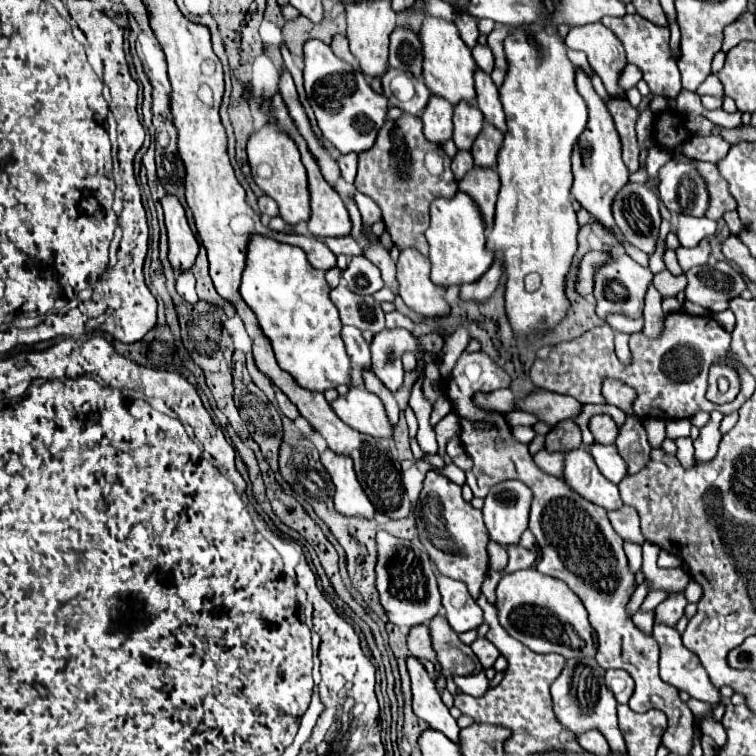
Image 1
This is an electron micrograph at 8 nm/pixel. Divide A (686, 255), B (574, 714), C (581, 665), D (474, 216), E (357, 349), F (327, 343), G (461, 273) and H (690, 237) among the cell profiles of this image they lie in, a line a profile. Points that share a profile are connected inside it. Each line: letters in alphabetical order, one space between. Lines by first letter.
A
B C
D G
E
F
H

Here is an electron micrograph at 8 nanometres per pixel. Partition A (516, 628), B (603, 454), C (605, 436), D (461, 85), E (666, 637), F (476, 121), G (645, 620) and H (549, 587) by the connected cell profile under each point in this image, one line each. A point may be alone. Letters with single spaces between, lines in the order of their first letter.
A H
B
C
D
E
F
G

